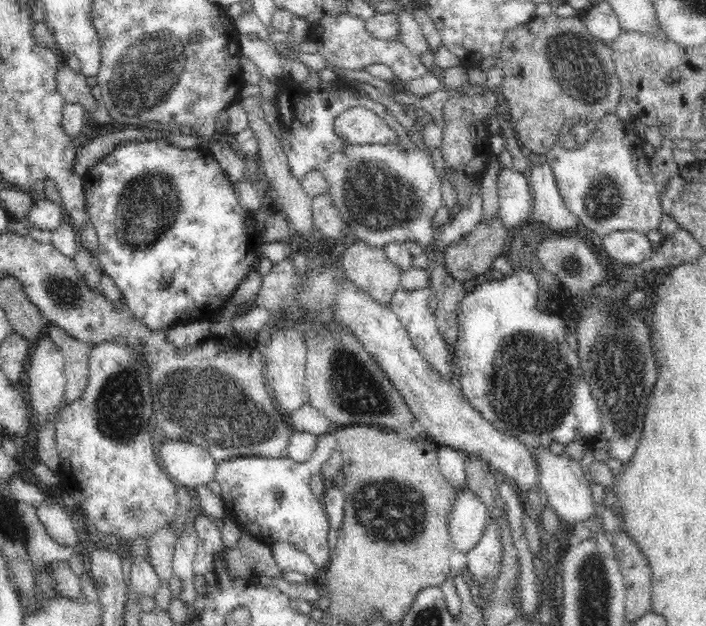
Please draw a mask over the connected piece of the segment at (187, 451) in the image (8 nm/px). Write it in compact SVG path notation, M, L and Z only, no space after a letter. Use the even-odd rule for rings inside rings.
M164 440L158 464L177 488L193 492L200 485L215 480L217 462L212 454L191 442Z

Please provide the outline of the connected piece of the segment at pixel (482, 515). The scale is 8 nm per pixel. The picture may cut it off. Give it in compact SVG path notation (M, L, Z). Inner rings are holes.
M469 487L456 490L449 514L449 533L454 550L465 555L470 552L480 542L488 518L488 507L478 494Z

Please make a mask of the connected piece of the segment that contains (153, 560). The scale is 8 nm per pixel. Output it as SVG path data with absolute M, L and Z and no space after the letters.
M169 523L156 530L156 534L149 538L147 546L147 561L153 566L159 578L159 584L168 583L173 576L173 554L178 538Z

